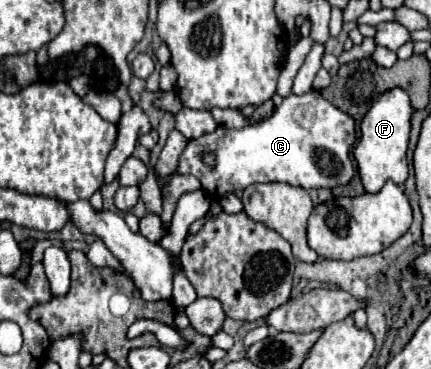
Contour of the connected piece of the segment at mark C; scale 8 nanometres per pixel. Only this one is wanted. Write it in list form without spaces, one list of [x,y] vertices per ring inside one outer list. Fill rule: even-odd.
[[[312,90],[302,96],[292,94],[284,98],[284,102],[274,108],[272,116],[258,126],[242,126],[234,130],[220,126],[212,134],[190,140],[180,156],[176,172],[194,174],[202,182],[204,192],[214,200],[262,182],[286,182],[304,190],[346,186],[354,178],[350,160],[354,142],[354,118],[324,100],[320,92]],[[208,152],[216,156],[214,166],[206,166],[204,160],[200,160],[200,156]]]

